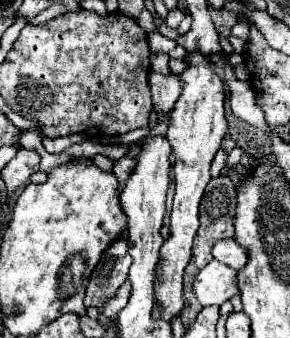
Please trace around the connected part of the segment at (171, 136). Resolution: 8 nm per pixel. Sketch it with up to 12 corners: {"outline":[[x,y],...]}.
{"outline":[[186,53],[166,139],[176,157],[154,317],[184,307],[198,205],[228,129],[224,81]]}

